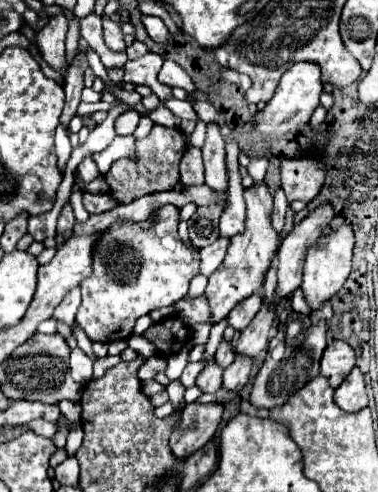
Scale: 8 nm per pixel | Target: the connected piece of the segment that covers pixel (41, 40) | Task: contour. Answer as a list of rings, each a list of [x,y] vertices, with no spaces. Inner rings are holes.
[[[58,12],[50,18],[48,26],[36,34],[36,42],[40,48],[42,58],[58,72],[66,74],[68,64],[66,64],[66,54],[64,54],[64,40],[66,40],[66,30],[68,30],[68,18],[64,12]]]

